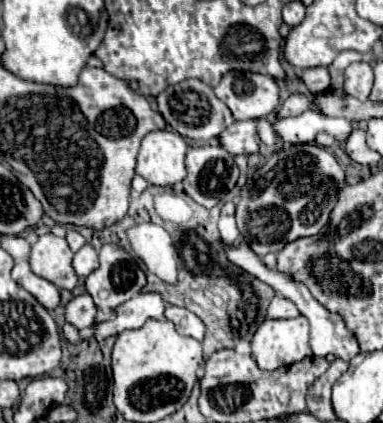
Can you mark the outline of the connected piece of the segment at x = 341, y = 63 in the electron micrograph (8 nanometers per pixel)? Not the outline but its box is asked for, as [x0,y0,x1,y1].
[330,51,364,93]

